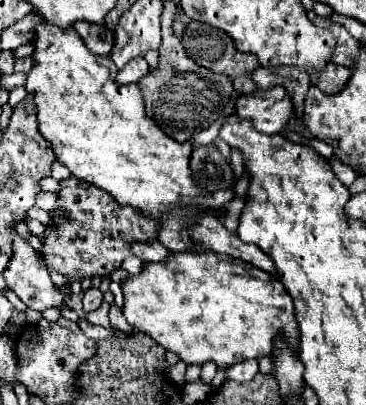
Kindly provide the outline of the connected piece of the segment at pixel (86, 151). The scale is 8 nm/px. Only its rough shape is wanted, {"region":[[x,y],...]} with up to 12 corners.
{"region":[[72,28],[32,40],[42,136],[78,180],[156,220],[180,252],[226,208],[188,168],[192,142],[144,112]]}

